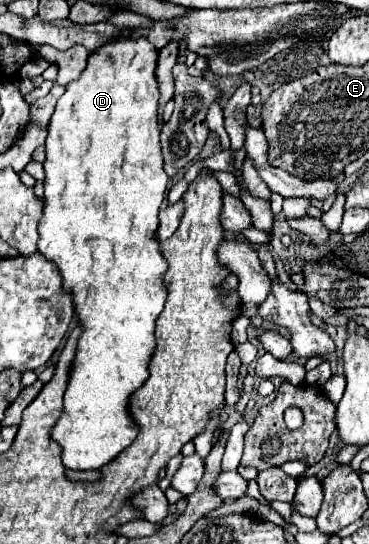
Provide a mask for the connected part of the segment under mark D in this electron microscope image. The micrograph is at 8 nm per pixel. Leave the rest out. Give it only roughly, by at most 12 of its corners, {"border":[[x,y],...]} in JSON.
{"border":[[158,51],[88,59],[48,125],[38,253],[82,335],[68,469],[138,435],[166,301]]}

